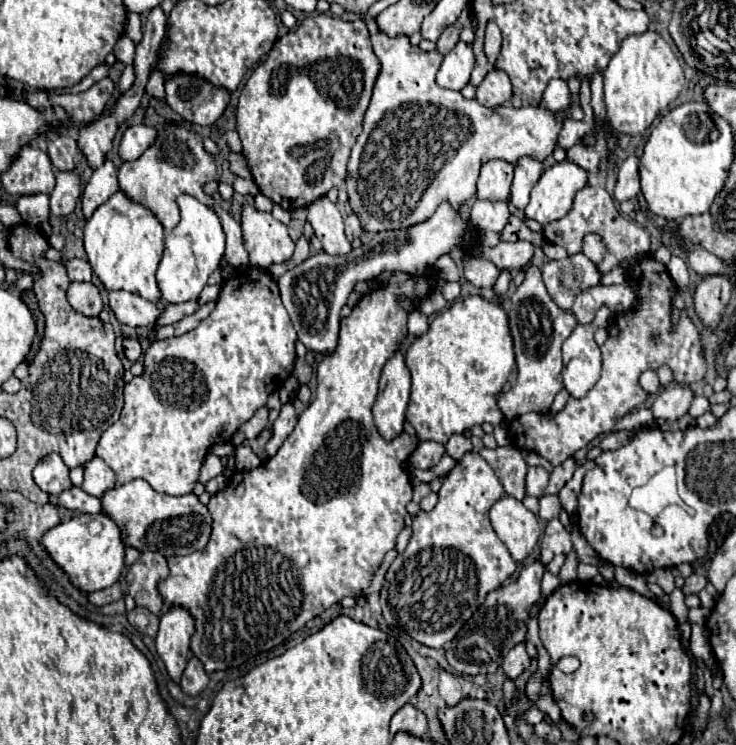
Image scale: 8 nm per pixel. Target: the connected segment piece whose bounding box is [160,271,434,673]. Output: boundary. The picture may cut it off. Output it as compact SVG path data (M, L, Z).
M394 271L392 279L386 285L374 289L372 293L366 293L360 299L360 303L352 309L352 315L342 319L342 323L340 323L340 337L338 337L336 351L332 355L326 355L318 365L316 399L298 417L298 423L296 423L294 431L288 435L288 439L284 441L280 451L274 457L270 457L266 465L260 465L252 471L238 471L236 475L230 477L224 491L210 497L212 535L210 535L208 545L202 551L194 551L194 553L184 555L184 557L168 557L170 575L168 575L168 579L164 579L160 583L160 595L162 595L162 599L168 607L184 605L184 609L188 609L188 613L192 613L192 619L196 621L196 629L194 629L194 635L192 635L192 641L190 641L190 651L192 651L194 657L198 657L202 661L206 673L238 667L244 661L256 657L258 653L280 645L286 637L290 637L294 631L302 629L310 619L318 617L322 611L326 611L334 603L342 601L342 597L346 597L346 595L352 595L356 599L362 597L362 591L368 587L368 583L372 579L372 573L376 571L376 567L380 565L384 555L390 549L394 549L396 537L398 537L400 529L404 527L406 505L412 501L412 487L410 487L410 475L408 475L408 469L406 469L406 459L416 449L418 437L412 439L406 433L402 433L394 441L384 441L378 435L378 431L374 427L374 421L372 421L372 403L374 403L374 395L378 391L378 379L380 379L382 367L386 365L386 361L398 351L398 347L408 337L408 327L406 327L408 311L400 305L400 297L404 297L412 303L420 303L432 291L434 291L434 277L432 275L410 275L410 273L404 273L404 271Z

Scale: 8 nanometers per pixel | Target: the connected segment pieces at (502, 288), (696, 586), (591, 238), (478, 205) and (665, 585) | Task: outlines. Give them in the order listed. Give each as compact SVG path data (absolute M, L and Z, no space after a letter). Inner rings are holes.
M502 271L502 273L500 273L500 277L498 277L498 281L496 281L496 285L494 285L496 301L500 301L500 303L502 303L502 295L506 293L508 285L510 285L510 271Z
M692 573L690 577L686 577L686 583L682 587L684 595L690 595L690 593L700 593L704 587L706 587L708 579L704 575L698 575L698 573Z
M588 235L588 237L584 239L584 249L582 249L582 253L584 253L586 257L590 257L594 263L600 263L602 257L604 257L604 253L606 253L606 249L604 249L604 243L600 241L598 235Z
M476 201L472 207L470 221L474 227L480 227L484 231L496 231L502 233L510 217L508 205L506 203L490 203L490 201Z
M656 569L646 579L652 581L652 583L658 583L664 589L664 593L672 593L674 591L674 575L672 575L670 569Z

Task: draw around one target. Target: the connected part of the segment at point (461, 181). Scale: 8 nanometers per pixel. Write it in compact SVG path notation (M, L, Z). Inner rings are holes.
M384 33L370 35L372 49L380 61L380 73L374 83L374 95L364 115L364 129L352 149L348 163L348 199L352 211L360 217L366 231L402 229L426 221L438 209L442 201L450 201L454 209L460 209L476 193L476 181L480 177L480 165L502 159L512 165L524 155L546 159L556 143L564 119L556 119L556 111L544 105L530 107L506 107L496 109L482 107L476 99L464 99L458 91L440 89L434 81L442 55L436 51L422 53L408 43L408 37L388 37Z

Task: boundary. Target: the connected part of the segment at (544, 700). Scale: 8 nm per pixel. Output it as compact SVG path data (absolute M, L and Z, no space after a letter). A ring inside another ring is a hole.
M548 695L548 697L540 697L538 701L536 701L536 705L546 713L546 715L550 715L550 717L556 717L558 721L562 721L560 719L560 709L558 709L558 705L556 705L556 701Z

